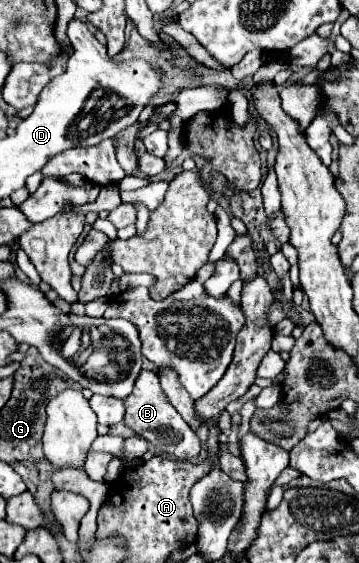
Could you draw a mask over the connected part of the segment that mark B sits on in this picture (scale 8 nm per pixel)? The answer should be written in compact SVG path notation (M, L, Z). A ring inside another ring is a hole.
M142 371L134 383L132 393L124 399L124 407L126 407L126 415L124 415L124 423L126 427L130 427L138 437L146 439L148 443L152 443L158 453L166 453L172 455L176 459L194 459L200 453L200 439L196 437L196 433L184 423L184 419L178 415L178 411L168 403L160 381L158 381L158 373L154 371Z

